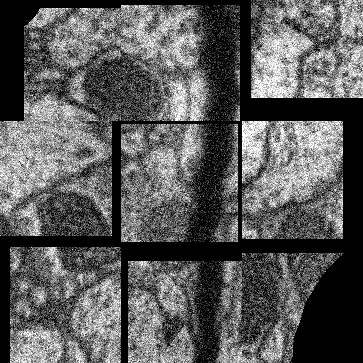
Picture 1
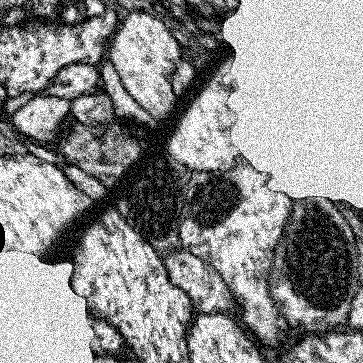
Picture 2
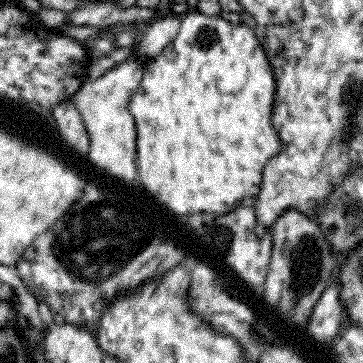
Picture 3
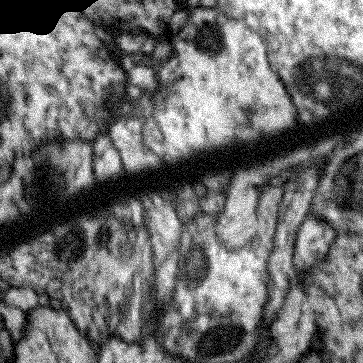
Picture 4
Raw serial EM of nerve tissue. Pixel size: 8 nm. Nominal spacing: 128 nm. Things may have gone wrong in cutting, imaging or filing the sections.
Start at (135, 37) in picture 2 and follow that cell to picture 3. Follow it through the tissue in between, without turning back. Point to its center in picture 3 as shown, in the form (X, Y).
(112, 161)

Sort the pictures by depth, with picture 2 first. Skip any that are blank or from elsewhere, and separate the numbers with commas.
2, 1, 3, 4

